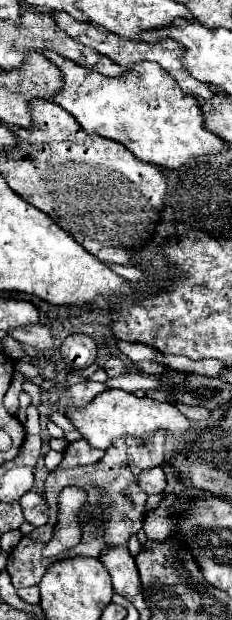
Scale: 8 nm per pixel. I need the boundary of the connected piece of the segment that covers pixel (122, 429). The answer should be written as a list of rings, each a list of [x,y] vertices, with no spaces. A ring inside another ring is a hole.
[[[106,390],[92,398],[82,408],[66,408],[66,418],[74,424],[74,428],[82,434],[84,440],[88,440],[90,446],[106,450],[114,438],[134,436],[142,440],[150,440],[156,428],[164,428],[168,436],[180,436],[186,428],[190,428],[190,420],[184,418],[178,408],[170,402],[158,402],[152,398],[138,398],[136,394],[128,394],[124,390]]]

